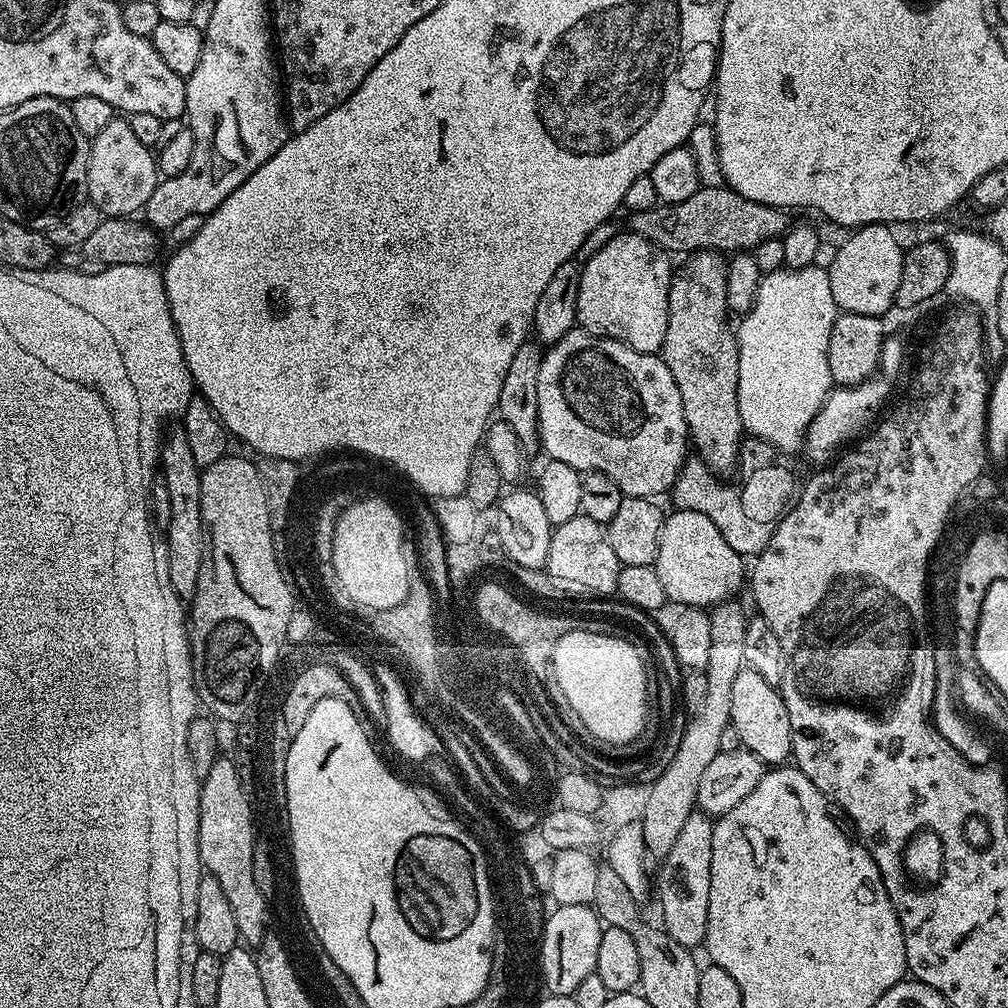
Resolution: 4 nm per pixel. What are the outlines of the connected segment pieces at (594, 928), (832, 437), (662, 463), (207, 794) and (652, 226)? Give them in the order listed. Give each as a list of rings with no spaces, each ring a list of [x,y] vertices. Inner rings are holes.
[[[561,904],[553,907],[553,912],[547,913],[544,922],[544,937],[542,938],[542,951],[544,956],[538,962],[538,972],[544,975],[544,984],[547,991],[553,996],[572,996],[578,990],[578,986],[590,974],[595,972],[598,962],[598,946],[602,942],[602,934],[605,925],[594,907],[586,904]]]
[[[877,374],[871,380],[863,380],[860,384],[833,387],[828,397],[824,399],[824,404],[818,410],[818,414],[810,422],[808,432],[804,436],[803,455],[808,455],[816,466],[824,466],[841,449],[865,435],[877,423],[878,417],[889,403],[888,384],[882,376]],[[884,403],[886,403],[885,408]]]
[[[583,330],[568,332],[557,344],[551,345],[545,351],[542,370],[538,370],[538,426],[540,427],[538,444],[541,449],[544,447],[543,455],[547,459],[566,462],[566,466],[574,466],[582,474],[600,472],[613,480],[625,496],[660,498],[663,492],[665,495],[680,477],[680,468],[690,452],[688,423],[682,410],[682,394],[678,394],[674,374],[670,374],[664,359],[650,352],[634,350],[617,340],[608,340],[605,336],[591,336]]]
[[[218,758],[210,768],[210,774],[202,778],[200,785],[200,813],[198,814],[198,850],[200,863],[207,875],[218,878],[218,886],[230,901],[234,919],[238,922],[241,941],[248,946],[258,946],[264,940],[268,928],[269,897],[254,880],[254,842],[256,829],[252,802],[240,785],[236,760]]]
[[[701,186],[686,202],[659,203],[650,210],[633,212],[627,217],[627,227],[669,254],[691,254],[697,250],[715,250],[721,254],[753,251],[762,242],[779,239],[788,230],[790,219],[783,209],[743,198],[733,188],[719,187]]]

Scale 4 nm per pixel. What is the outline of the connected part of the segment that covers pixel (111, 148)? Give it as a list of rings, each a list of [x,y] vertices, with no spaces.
[[[113,118],[103,130],[91,137],[86,182],[87,199],[108,218],[135,217],[146,206],[150,194],[154,194],[158,183],[156,157],[153,149],[142,146],[134,130],[130,130],[127,119]]]

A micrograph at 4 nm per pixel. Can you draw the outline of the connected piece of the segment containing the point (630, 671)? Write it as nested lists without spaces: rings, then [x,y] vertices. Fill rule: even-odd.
[[[563,636],[554,646],[550,672],[557,676],[559,695],[572,707],[572,712],[584,723],[592,736],[604,744],[628,746],[628,736],[640,728],[644,717],[644,676],[636,652],[620,640],[604,640],[604,636]]]

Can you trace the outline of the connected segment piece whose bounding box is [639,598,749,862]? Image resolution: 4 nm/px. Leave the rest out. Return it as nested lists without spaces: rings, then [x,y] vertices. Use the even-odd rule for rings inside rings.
[[[736,598],[723,600],[708,612],[711,627],[710,658],[702,671],[706,678],[706,703],[700,712],[687,721],[678,752],[672,754],[670,764],[650,784],[650,798],[647,799],[644,817],[639,824],[645,838],[647,855],[653,861],[656,859],[656,862],[663,861],[664,856],[670,854],[670,846],[674,846],[678,834],[682,834],[686,818],[690,818],[696,808],[698,782],[702,782],[706,766],[710,766],[710,762],[714,762],[714,758],[720,753],[722,730],[729,728],[732,722],[730,690],[734,690],[734,680],[746,667],[746,626],[749,622],[749,617],[744,616],[744,608],[738,601]]]

